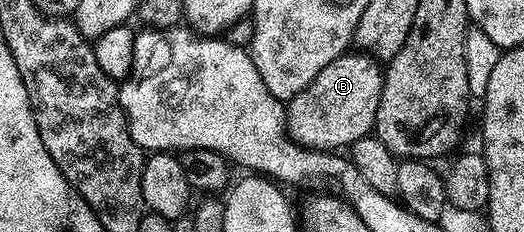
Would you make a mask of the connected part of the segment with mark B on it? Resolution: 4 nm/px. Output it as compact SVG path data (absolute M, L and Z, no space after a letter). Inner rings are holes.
M364 52L340 54L311 80L311 84L307 84L307 88L303 88L303 92L288 99L285 128L289 137L306 150L326 152L340 151L352 146L355 140L370 137L377 125L382 77L378 59Z

